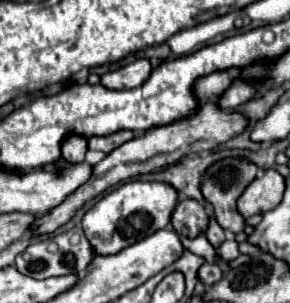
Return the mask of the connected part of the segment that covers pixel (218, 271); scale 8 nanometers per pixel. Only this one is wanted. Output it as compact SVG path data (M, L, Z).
M203 263L197 271L197 277L205 285L213 285L222 279L222 269L217 263Z

